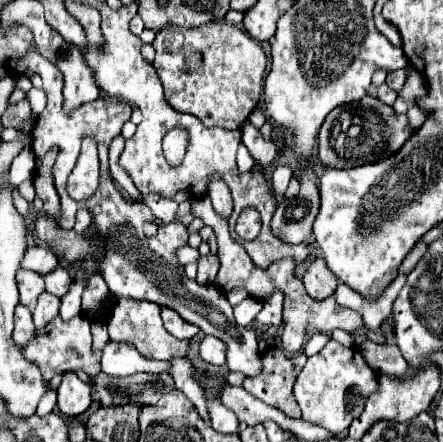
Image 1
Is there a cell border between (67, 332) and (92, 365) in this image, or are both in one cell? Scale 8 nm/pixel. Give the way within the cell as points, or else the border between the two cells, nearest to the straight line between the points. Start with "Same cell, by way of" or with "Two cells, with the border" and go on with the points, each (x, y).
Same cell, by way of (83, 348)

